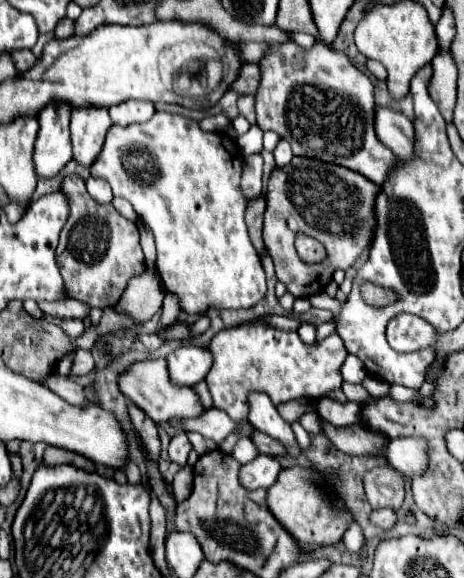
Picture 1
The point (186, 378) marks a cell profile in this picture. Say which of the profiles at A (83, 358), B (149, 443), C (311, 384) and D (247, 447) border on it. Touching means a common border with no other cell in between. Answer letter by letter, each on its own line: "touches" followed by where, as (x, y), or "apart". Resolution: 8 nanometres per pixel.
A: apart
B: apart
C: touches (212, 361)
D: apart

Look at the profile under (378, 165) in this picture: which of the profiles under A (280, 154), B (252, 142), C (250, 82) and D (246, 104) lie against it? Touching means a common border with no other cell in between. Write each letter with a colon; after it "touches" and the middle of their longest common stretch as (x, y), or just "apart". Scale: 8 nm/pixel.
A: touches (289, 145)
B: touches (259, 127)
C: touches (260, 77)
D: touches (255, 108)

